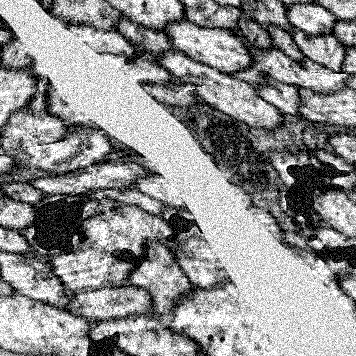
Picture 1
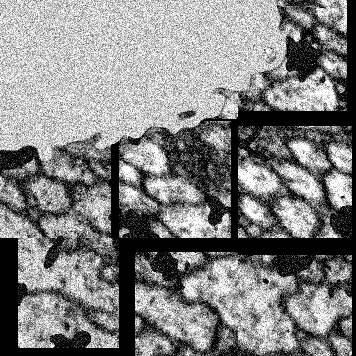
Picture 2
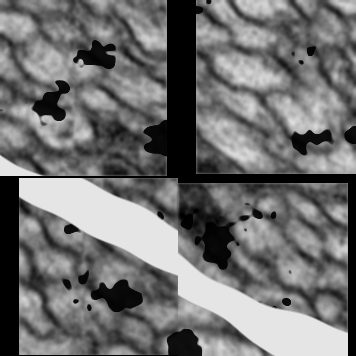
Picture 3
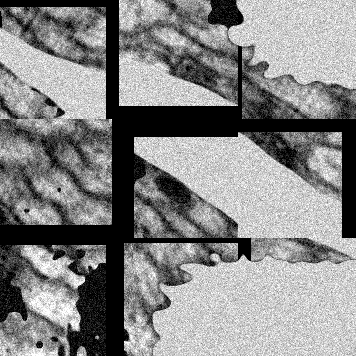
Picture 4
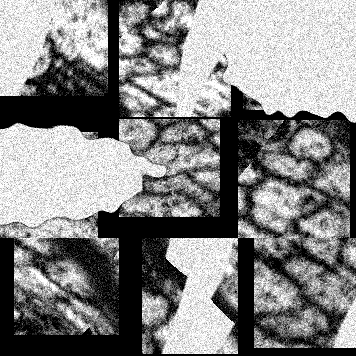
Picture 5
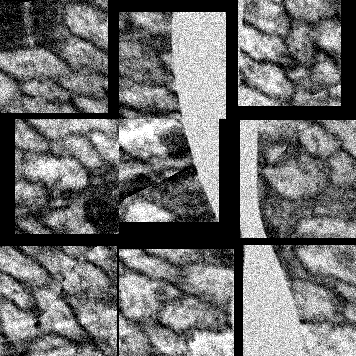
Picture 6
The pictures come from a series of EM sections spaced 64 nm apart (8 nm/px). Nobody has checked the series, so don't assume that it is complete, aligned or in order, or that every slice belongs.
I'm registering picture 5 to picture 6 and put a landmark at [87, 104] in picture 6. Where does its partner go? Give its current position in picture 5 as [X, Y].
[32, 240]

